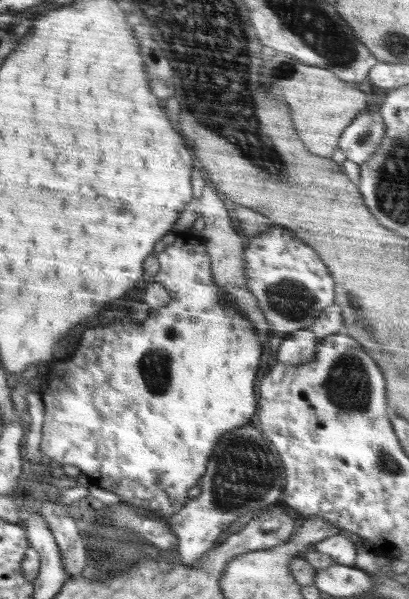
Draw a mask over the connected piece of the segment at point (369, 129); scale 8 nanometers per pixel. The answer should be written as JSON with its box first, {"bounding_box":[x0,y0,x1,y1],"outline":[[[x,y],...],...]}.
{"bounding_box":[338,110,385,165],"outline":[[[377,110],[363,111],[344,129],[338,146],[348,160],[361,165],[380,145],[385,128]]]}

